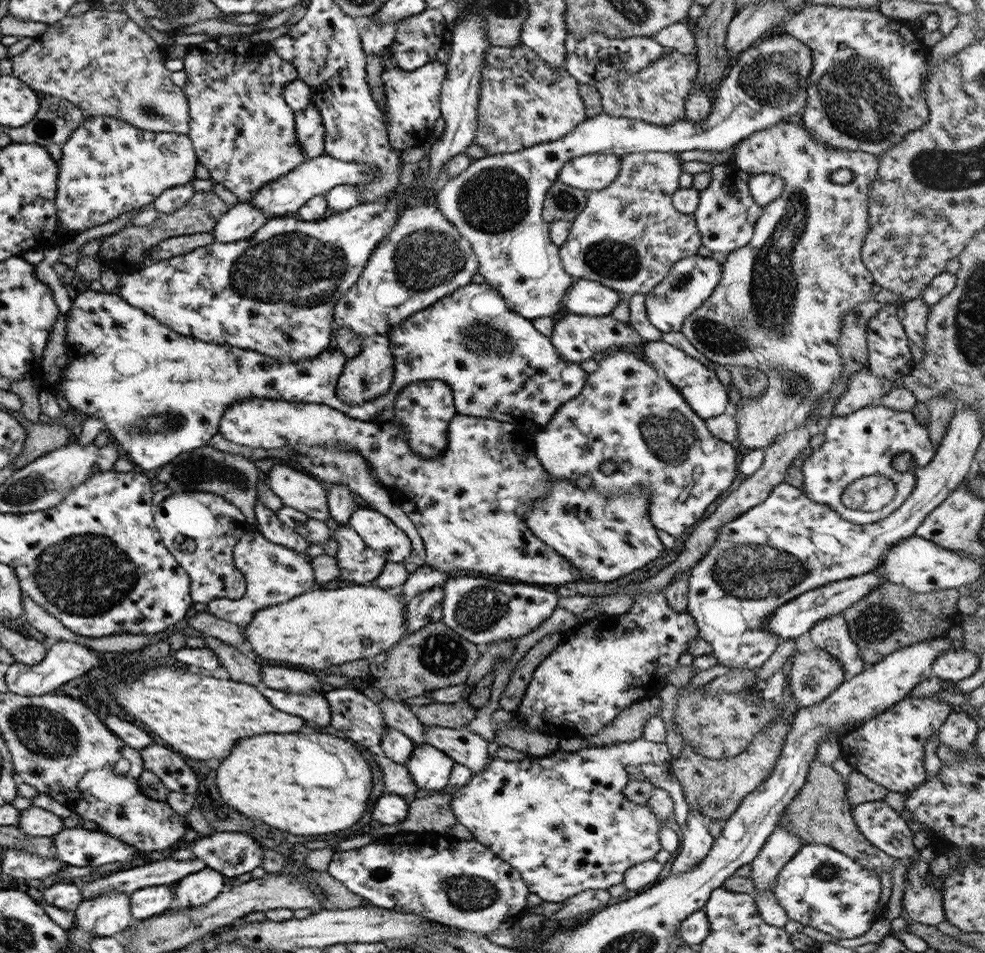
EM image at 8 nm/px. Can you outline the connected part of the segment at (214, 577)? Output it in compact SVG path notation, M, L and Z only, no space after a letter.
M188 491L170 493L163 498L153 507L152 517L163 546L189 577L189 595L192 603L207 604L215 598L239 599L244 594L245 581L234 567L232 550L237 539L252 530L254 525L247 522L238 508L227 503L222 496L210 492Z

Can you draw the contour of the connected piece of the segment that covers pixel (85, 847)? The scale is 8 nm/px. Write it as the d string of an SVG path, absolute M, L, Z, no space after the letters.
M80 826L61 829L57 834L51 837L52 851L56 854L62 863L73 867L91 867L96 868L103 864L113 864L113 862L125 862L131 856L135 858L137 854L145 854L146 852L138 852L136 848L123 844L120 840L103 834L93 829L83 829Z

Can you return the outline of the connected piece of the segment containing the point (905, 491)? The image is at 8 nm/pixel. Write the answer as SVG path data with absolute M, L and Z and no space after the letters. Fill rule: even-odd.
M871 405L845 416L831 416L824 430L822 445L801 465L804 488L802 492L809 500L826 504L853 524L864 525L877 522L897 509L915 486L916 478L911 471L895 471L891 467L891 458L901 452L911 454L916 468L927 466L935 452L928 431L913 419L910 411L901 412L883 405ZM873 474L881 474L893 481L893 498L885 506L873 512L851 510L843 506L840 496L845 487L858 478Z

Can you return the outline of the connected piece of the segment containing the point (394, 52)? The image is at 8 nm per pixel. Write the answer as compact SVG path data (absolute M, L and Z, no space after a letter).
M425 9L400 21L387 50L392 65L409 72L430 62L444 64L450 55L451 41L452 32L447 28L439 9Z

